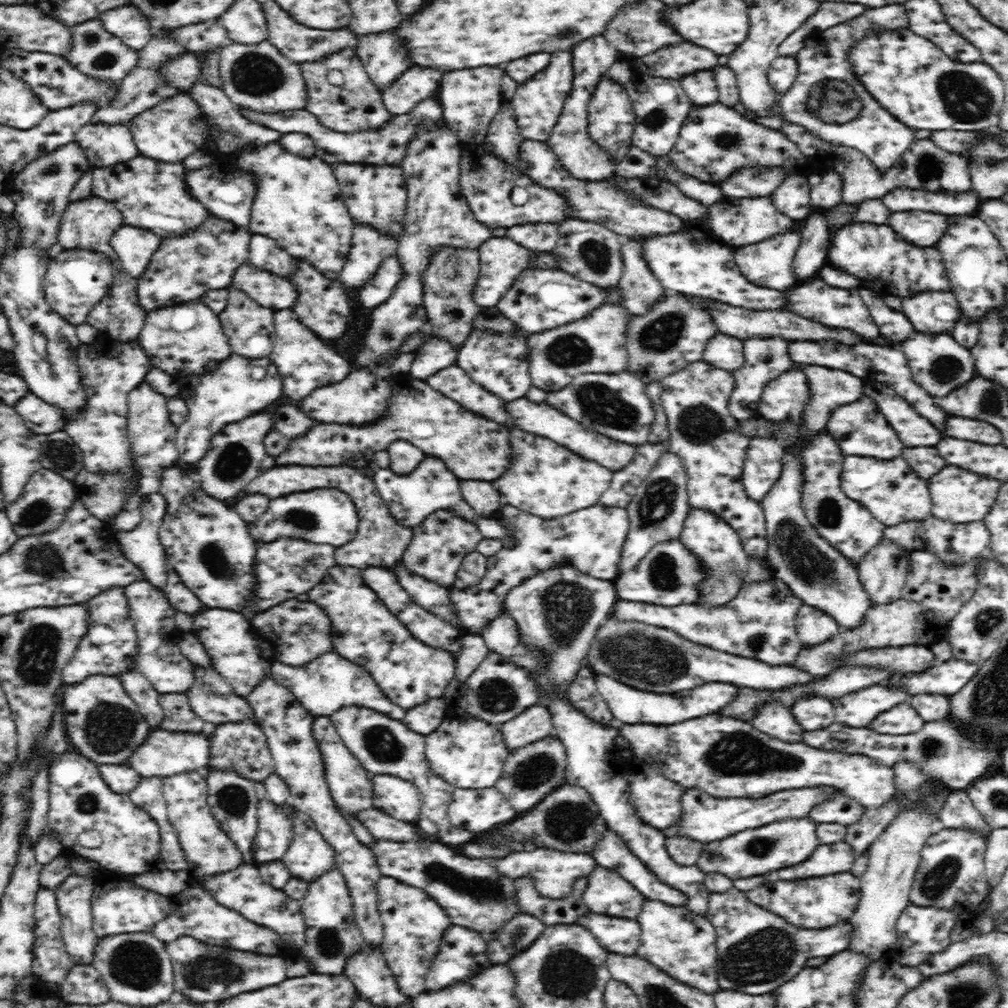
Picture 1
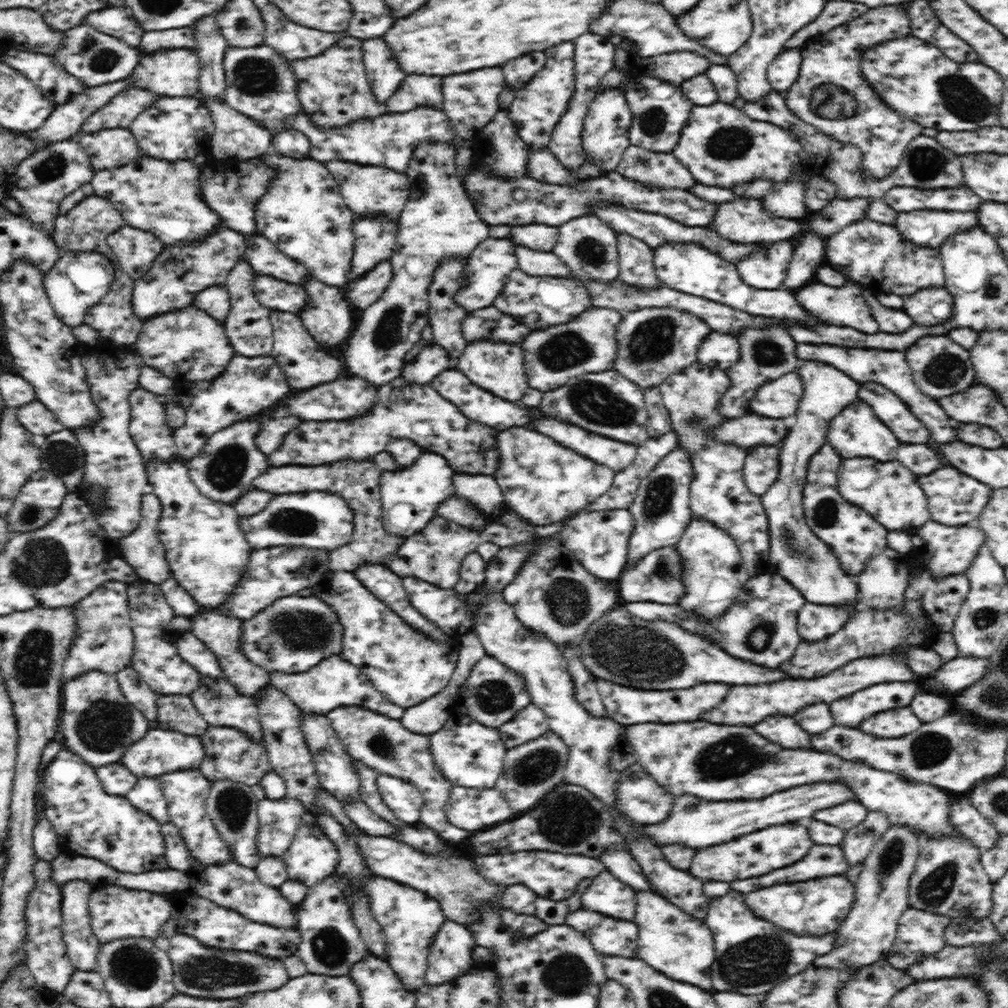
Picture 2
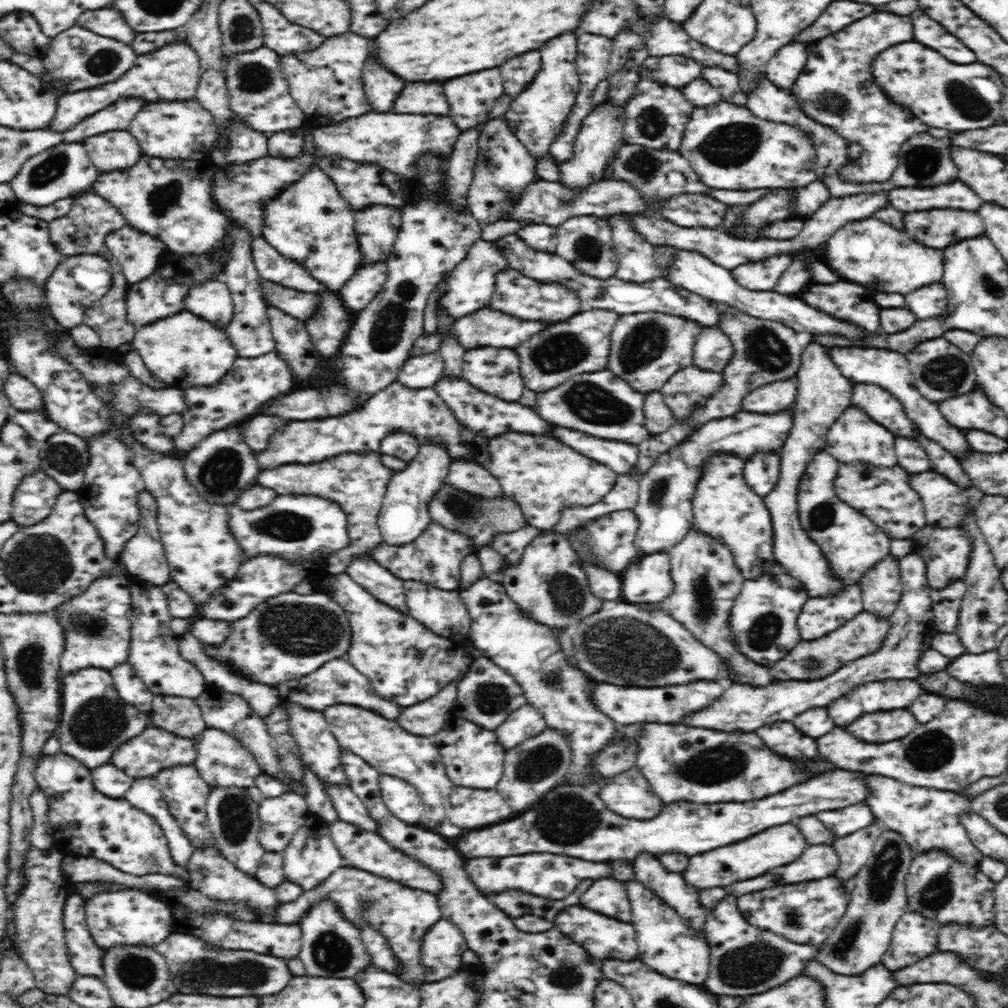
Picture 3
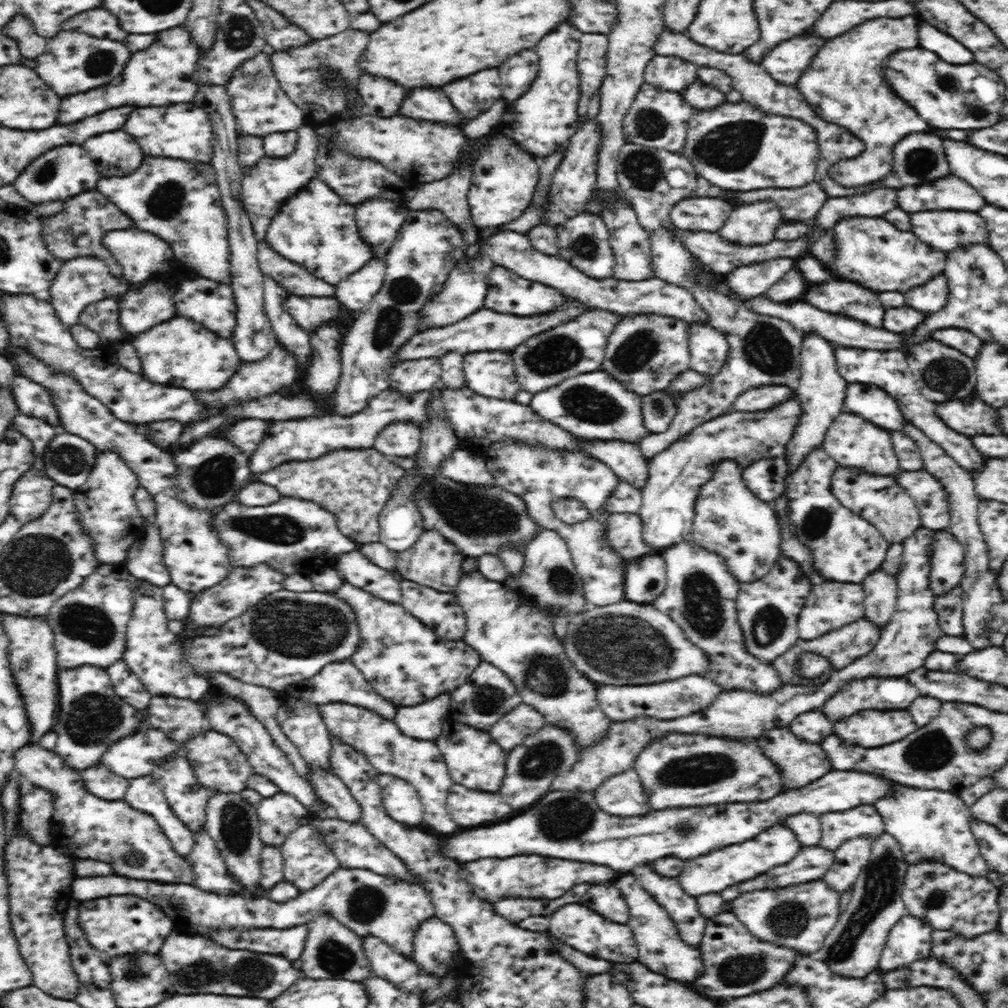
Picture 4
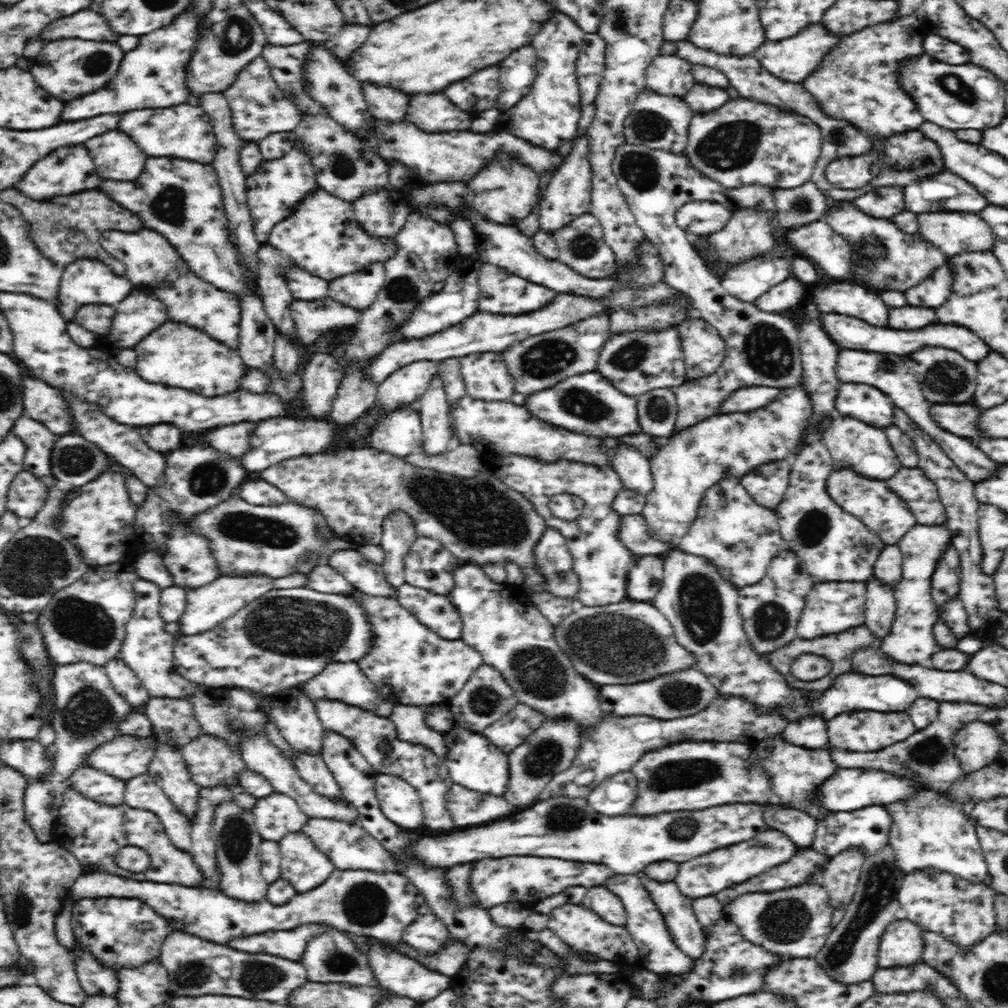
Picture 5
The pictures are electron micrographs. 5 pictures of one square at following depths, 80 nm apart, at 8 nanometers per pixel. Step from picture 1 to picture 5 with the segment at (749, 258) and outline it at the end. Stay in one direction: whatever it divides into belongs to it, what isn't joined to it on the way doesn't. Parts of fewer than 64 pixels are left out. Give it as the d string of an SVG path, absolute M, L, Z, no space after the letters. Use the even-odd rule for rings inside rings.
M760 255L760 258L755 257L730 269L721 277L721 284L731 296L754 303L774 286L790 278L791 268L789 258Z

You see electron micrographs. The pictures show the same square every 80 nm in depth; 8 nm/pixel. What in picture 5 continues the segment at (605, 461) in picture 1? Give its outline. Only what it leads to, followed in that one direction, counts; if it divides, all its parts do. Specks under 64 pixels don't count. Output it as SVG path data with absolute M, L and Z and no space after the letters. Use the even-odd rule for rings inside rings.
M620 444L612 450L612 468L618 473L627 490L642 495L652 490L651 464L644 454L632 446Z

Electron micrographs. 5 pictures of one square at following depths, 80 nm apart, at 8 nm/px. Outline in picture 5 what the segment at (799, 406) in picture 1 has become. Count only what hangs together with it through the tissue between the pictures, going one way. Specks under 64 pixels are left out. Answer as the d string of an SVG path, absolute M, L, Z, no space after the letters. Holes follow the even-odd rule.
M753 386L736 390L734 394L730 394L730 398L726 398L722 402L719 410L724 414L758 410L769 405L770 402L774 402L774 398L778 398L780 392L782 390L769 388L768 386Z

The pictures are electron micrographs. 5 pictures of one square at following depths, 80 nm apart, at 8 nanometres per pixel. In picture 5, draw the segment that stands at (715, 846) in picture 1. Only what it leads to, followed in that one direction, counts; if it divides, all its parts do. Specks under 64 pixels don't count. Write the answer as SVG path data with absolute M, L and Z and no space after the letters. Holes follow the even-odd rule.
M767 828L750 840L682 862L679 866L678 876L674 878L673 882L678 884L678 888L682 890L684 896L691 899L702 898L708 894L716 894L724 888L730 888L734 884L740 884L752 876L758 876L778 864L788 862L795 855L794 852L799 849L783 832Z

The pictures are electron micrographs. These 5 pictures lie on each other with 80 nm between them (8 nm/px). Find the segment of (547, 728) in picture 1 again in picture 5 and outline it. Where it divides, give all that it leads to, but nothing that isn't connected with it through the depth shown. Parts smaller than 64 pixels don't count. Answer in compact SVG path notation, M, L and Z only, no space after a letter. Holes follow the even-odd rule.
M518 703L502 719L494 721L482 731L494 747L508 755L521 746L547 718L531 706Z

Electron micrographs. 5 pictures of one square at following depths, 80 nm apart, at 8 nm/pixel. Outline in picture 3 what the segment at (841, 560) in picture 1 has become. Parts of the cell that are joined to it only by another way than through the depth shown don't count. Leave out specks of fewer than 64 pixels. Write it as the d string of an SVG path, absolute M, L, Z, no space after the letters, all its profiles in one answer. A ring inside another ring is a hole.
M810 341L803 348L800 368L795 379L798 386L798 398L792 406L792 428L779 452L780 478L774 490L766 494L763 499L772 517L774 559L786 567L786 572L790 573L791 577L804 584L810 597L818 597L832 595L834 592L841 591L846 585L841 578L833 575L821 547L810 539L810 536L806 535L806 530L802 528L798 516L798 485L816 452L825 448L830 427L851 406L854 382L846 380L846 377L838 370L828 356L828 348L814 341Z

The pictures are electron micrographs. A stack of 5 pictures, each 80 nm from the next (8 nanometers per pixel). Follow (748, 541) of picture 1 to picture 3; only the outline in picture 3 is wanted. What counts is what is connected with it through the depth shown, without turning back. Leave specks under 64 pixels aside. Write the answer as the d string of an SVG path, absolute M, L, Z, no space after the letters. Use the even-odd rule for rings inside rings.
M693 364L679 370L664 382L660 390L675 421L685 421L696 405L703 405L723 383L721 373L702 370ZM710 454L706 464L702 466L702 476L696 482L694 498L692 500L693 528L723 542L734 557L734 564L741 571L745 580L754 580L763 574L771 572L776 559L774 559L774 529L772 517L766 507L763 497L758 496L743 477L745 460L733 454Z

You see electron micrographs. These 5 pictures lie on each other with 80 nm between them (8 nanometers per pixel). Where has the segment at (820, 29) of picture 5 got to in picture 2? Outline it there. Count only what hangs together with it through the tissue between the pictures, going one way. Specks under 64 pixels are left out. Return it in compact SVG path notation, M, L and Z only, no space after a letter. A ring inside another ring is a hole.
M796 48L783 50L770 63L767 79L774 90L784 93L796 82L802 64L802 54L802 50Z

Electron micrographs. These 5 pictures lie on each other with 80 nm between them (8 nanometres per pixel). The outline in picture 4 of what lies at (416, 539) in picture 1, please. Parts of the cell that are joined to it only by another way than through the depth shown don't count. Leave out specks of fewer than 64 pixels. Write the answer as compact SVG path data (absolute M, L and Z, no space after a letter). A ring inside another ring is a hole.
M435 530L424 531L420 539L416 541L416 544L408 548L408 550L404 550L404 552L392 552L380 541L359 545L358 550L368 558L368 560L371 560L372 564L389 571L398 571L400 576L407 581L428 586L438 592L452 593L462 578L461 564L465 557L457 546L446 541L446 539Z

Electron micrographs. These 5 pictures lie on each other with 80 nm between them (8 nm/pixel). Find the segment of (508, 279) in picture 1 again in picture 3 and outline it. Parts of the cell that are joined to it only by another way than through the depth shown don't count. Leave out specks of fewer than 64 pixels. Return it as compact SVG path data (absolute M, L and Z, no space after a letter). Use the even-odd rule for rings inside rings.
M478 239L470 247L466 258L448 275L448 288L446 294L437 302L438 311L448 314L452 319L460 319L472 312L487 306L494 290L496 290L496 277L498 272L508 270L508 260L502 255L501 250L490 241Z

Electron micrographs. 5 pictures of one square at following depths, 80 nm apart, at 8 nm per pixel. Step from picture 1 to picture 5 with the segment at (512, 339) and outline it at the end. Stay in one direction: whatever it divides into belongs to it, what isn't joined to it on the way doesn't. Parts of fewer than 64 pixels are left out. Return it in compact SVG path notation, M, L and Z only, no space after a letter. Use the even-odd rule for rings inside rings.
M478 353L458 358L466 395L485 402L509 401L515 393L514 383L505 360L500 356L501 353Z

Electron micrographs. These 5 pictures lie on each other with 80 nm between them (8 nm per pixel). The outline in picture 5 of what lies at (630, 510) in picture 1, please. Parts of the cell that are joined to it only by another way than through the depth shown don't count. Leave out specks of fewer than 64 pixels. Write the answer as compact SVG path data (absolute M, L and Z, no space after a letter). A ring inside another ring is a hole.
M800 382L790 388L782 389L778 398L774 398L774 402L770 402L761 409L745 413L741 411L730 414L720 412L718 415L705 418L697 425L689 426L668 437L664 446L661 446L654 454L654 458L649 459L653 486L652 490L644 496L646 506L641 515L646 519L651 536L676 546L688 534L697 516L700 500L710 486L718 484L724 478L741 479L756 470L758 466L768 464L768 462L792 460L806 445L802 443L802 434L806 426L810 424L810 420L812 420L811 399L805 386Z

